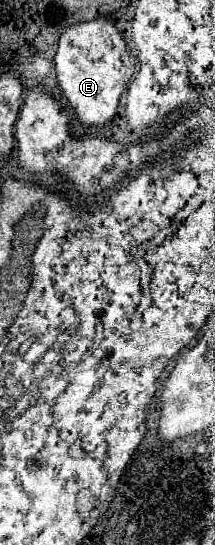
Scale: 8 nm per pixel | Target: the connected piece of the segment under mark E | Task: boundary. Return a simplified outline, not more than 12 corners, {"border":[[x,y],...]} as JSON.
{"border":[[111,21],[63,31],[55,69],[83,125],[105,125],[135,71]]}

